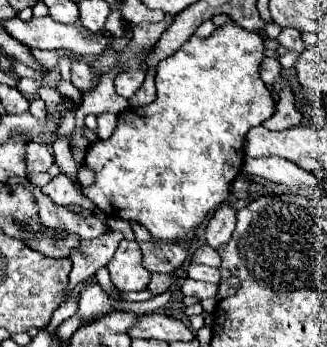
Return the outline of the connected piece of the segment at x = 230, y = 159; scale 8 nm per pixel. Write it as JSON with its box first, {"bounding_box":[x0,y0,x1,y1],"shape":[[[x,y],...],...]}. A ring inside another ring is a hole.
{"bounding_box":[83,22,275,242],"shape":[[[235,22],[221,26],[217,32],[213,32],[209,38],[205,40],[187,40],[175,54],[171,54],[169,58],[161,60],[157,64],[157,76],[155,76],[155,84],[157,84],[157,98],[147,104],[147,106],[139,106],[139,108],[129,108],[129,112],[121,112],[119,114],[119,124],[113,132],[113,136],[109,140],[103,142],[91,142],[83,160],[83,166],[87,166],[89,170],[95,172],[95,182],[87,188],[83,188],[83,194],[107,216],[115,216],[115,218],[123,218],[129,222],[139,222],[143,224],[151,236],[155,240],[161,242],[193,242],[197,240],[197,228],[205,222],[205,218],[219,208],[231,194],[231,184],[235,182],[235,178],[241,174],[241,162],[245,160],[245,152],[243,152],[243,144],[245,144],[245,134],[249,132],[249,128],[259,126],[263,120],[271,118],[275,114],[275,102],[271,98],[271,92],[267,90],[267,86],[263,84],[261,76],[259,76],[259,64],[265,58],[263,56],[263,36],[257,32],[249,32],[241,26],[237,26]]]}

